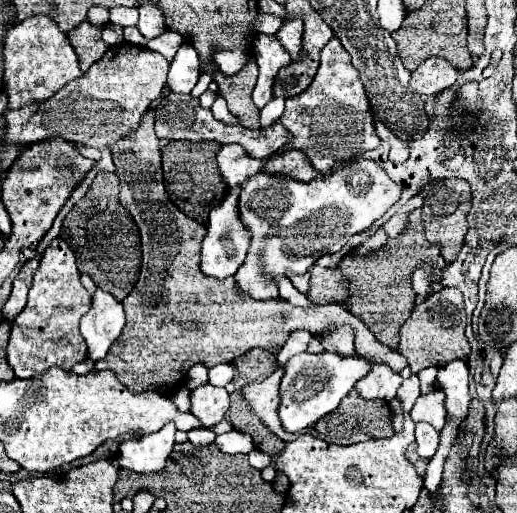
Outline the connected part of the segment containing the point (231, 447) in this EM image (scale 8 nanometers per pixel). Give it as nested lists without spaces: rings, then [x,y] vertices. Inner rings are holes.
[[[235,429],[225,433],[225,437],[217,437],[215,445],[219,447],[221,453],[227,453],[227,455],[237,455],[237,453],[247,455],[253,451],[253,441],[249,439],[249,435],[241,435]]]

